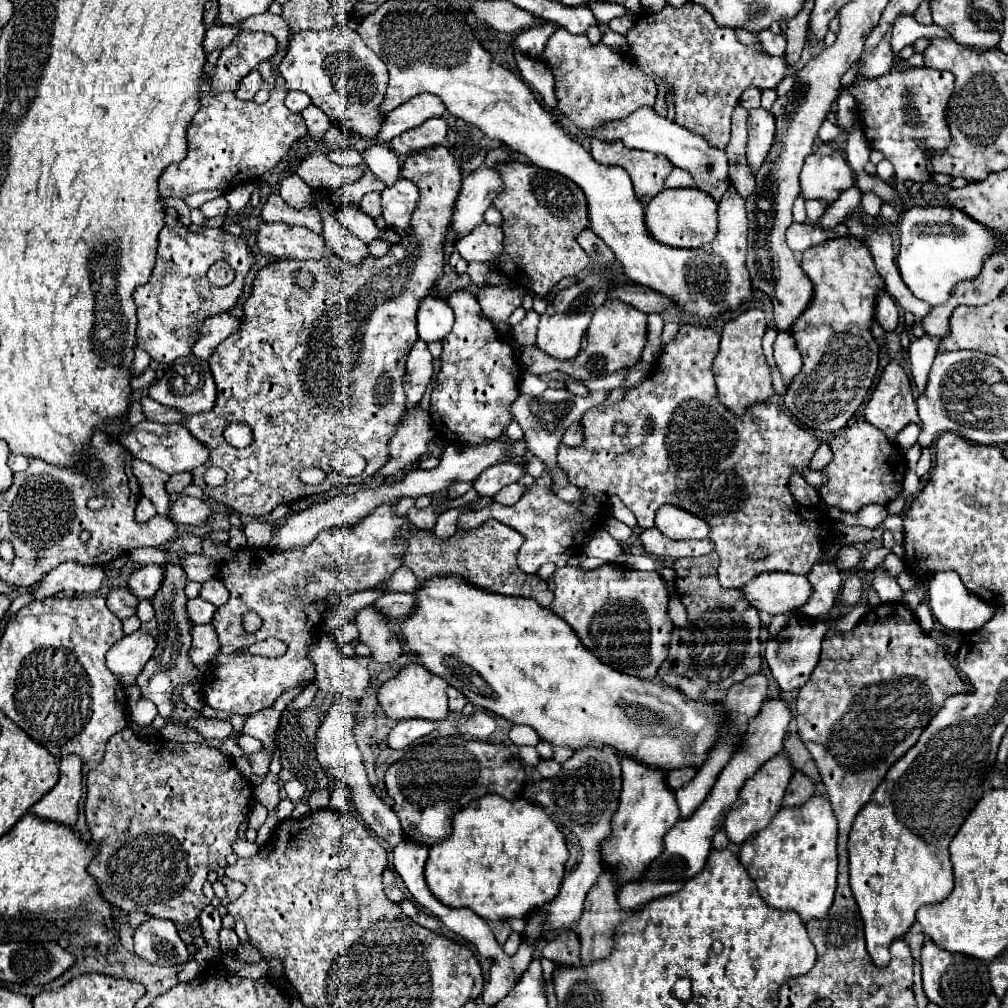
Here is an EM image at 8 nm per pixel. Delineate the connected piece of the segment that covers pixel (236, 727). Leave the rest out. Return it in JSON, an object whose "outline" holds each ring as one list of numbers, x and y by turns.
{"outline":[[223,713,221,719,223,721,229,721,233,725,233,737,237,740,241,735,241,731,243,731,243,725,245,725,245,719,247,717,245,715,235,715,235,713]]}

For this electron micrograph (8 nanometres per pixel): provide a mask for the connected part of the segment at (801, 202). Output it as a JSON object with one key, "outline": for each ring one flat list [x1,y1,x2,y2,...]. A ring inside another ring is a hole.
{"outline":[[797,197,795,205,793,205,793,221,795,223,805,223,807,221,807,213,805,213,805,199]]}

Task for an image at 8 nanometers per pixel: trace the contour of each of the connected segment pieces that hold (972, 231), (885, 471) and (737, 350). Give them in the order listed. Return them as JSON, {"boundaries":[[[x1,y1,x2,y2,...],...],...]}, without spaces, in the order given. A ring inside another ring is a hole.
{"boundaries":[[[911,207,901,219,901,245,897,251,897,267,909,291,929,303,943,305,955,283,979,275,987,255,995,253,999,237,965,213,951,207]],[[857,419,847,427,847,433,837,435,831,443,833,461,821,473,829,477,829,483,819,489,821,507,839,507,841,511,859,511,869,503,887,503,895,499,903,489,905,457,895,449,887,437,869,425,865,419]],[[749,309,735,319,727,321,721,333,721,347,713,361,713,373,717,383,717,397,719,401,729,407,735,415,743,415,751,405,759,405,769,401,773,395,771,385,771,369,765,361,761,339,767,331,765,313,761,309]]]}

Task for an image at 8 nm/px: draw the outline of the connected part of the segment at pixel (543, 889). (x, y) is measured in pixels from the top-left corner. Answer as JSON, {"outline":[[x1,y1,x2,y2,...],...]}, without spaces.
{"outline":[[483,795,455,813,451,827,451,835,429,849,429,859,425,863,429,891,447,907,467,907,485,921,511,917,525,919,559,895,569,849,563,833,539,805,529,803,527,799,507,801,499,795]]}

